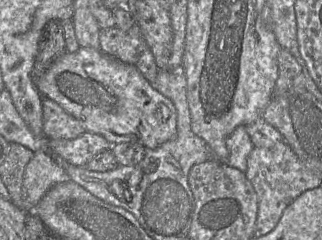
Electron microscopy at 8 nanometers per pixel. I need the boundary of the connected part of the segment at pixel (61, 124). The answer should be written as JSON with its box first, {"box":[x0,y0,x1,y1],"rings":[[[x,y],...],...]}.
{"box":[43,98,86,140],"rings":[[[43,98],[43,133],[47,139],[71,140],[86,132],[86,129],[59,104]]]}

